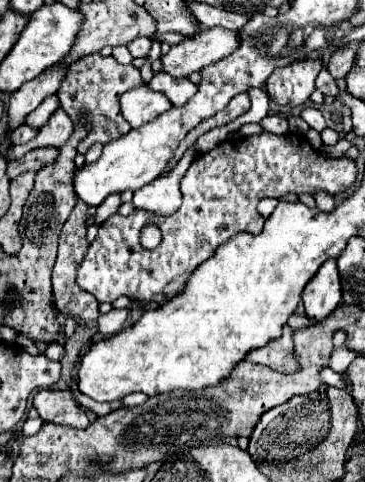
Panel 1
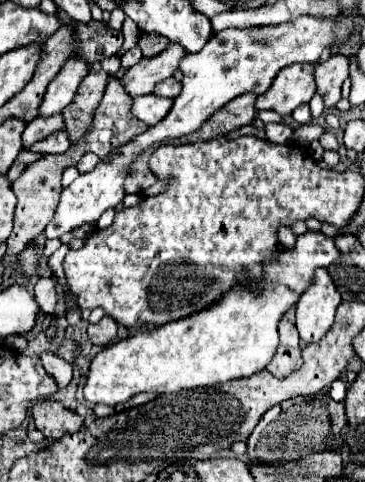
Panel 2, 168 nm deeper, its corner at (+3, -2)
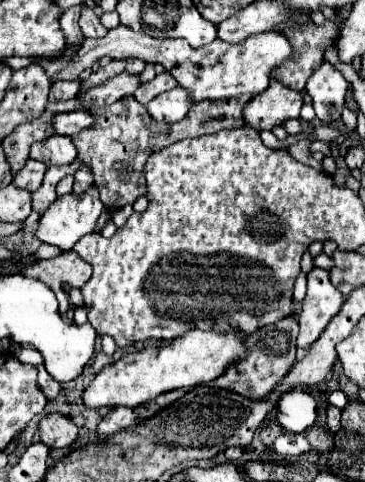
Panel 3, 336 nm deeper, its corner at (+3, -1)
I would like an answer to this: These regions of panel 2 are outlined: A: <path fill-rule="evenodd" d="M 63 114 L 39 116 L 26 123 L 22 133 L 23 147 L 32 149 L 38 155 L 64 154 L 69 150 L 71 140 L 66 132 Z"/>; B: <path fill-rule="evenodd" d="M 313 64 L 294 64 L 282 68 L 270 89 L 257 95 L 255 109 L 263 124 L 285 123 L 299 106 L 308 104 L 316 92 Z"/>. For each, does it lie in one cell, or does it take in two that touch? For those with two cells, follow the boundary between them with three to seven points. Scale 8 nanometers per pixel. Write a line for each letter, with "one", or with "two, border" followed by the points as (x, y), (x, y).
A: two, border (64, 129), (59, 129), (50, 133), (44, 139), (39, 139), (30, 148)
B: two, border (257, 111), (269, 109), (286, 118)

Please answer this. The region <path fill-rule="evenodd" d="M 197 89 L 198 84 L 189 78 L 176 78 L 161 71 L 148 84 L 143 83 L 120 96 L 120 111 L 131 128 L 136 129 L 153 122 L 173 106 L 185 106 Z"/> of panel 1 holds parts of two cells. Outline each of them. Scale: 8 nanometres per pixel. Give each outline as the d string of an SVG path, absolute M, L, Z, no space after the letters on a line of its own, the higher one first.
M162 71L154 74L146 86L149 86L150 90L165 95L175 107L185 106L198 89L198 84L194 84L189 78L176 78Z
M145 83L125 92L119 102L121 114L132 129L153 122L173 107L165 95L150 90Z

